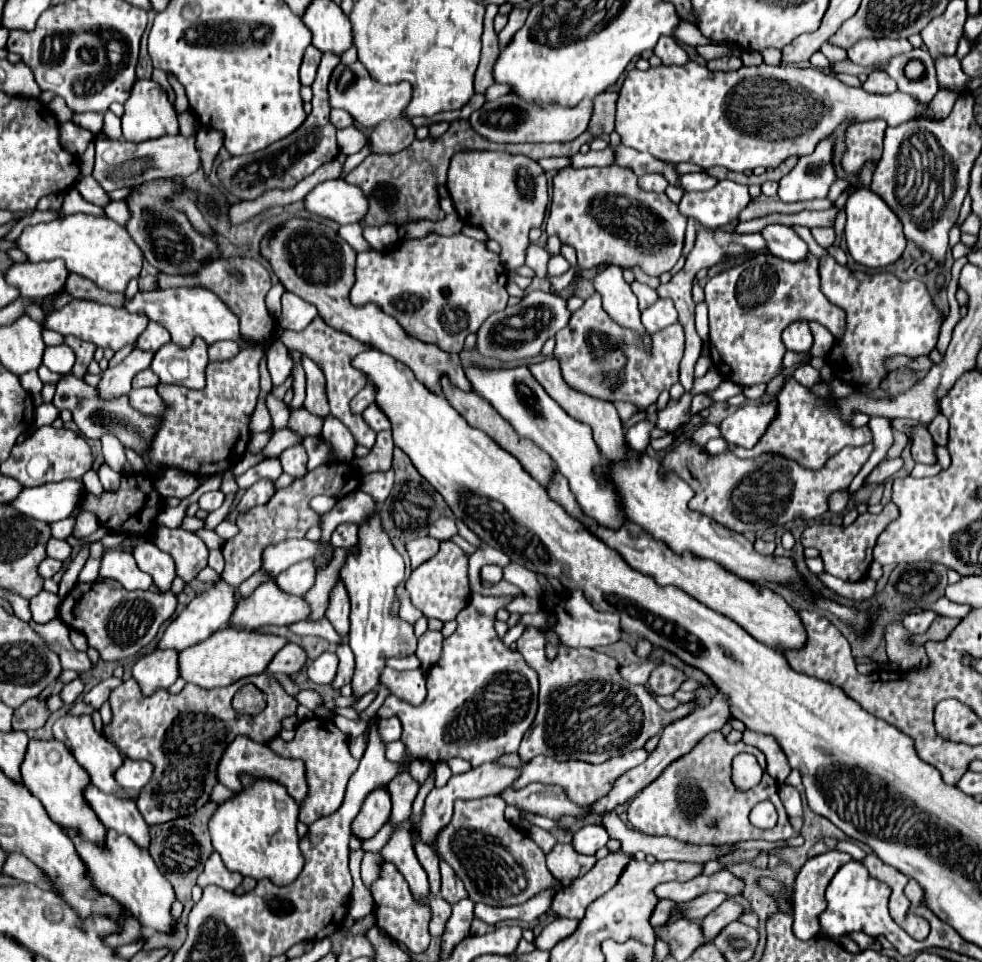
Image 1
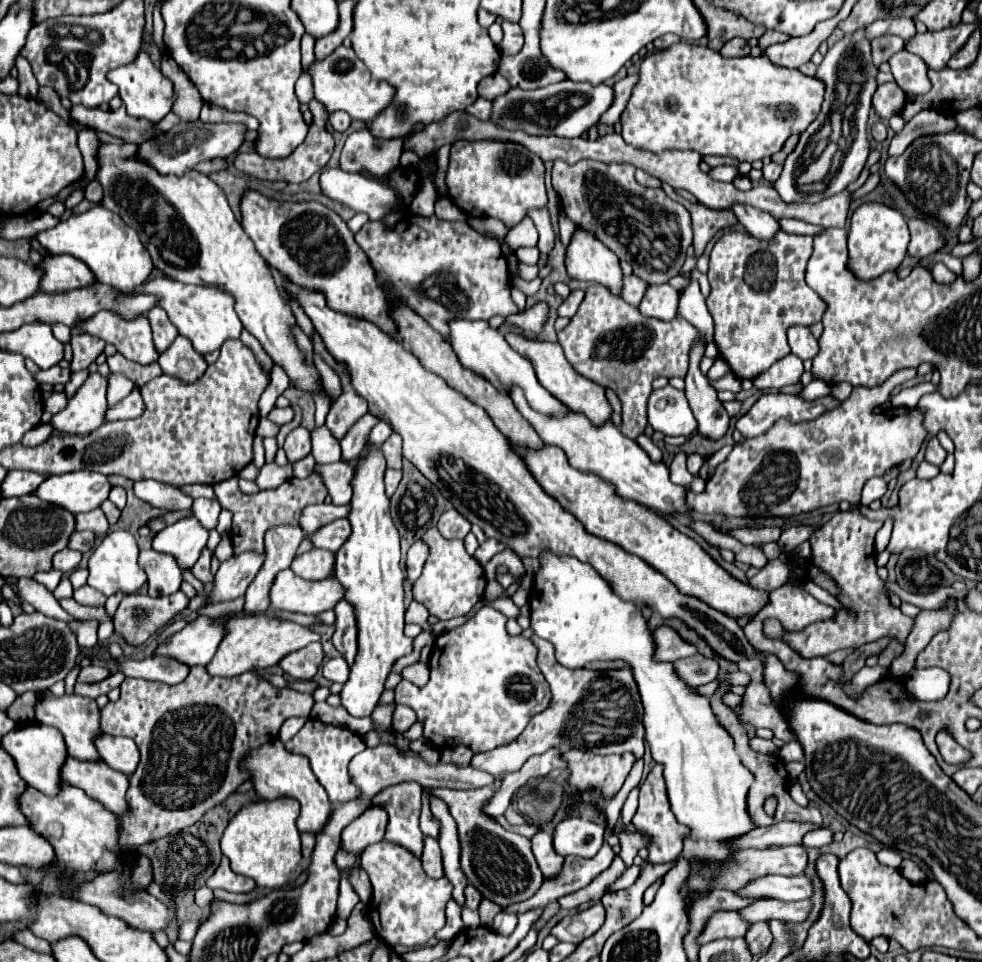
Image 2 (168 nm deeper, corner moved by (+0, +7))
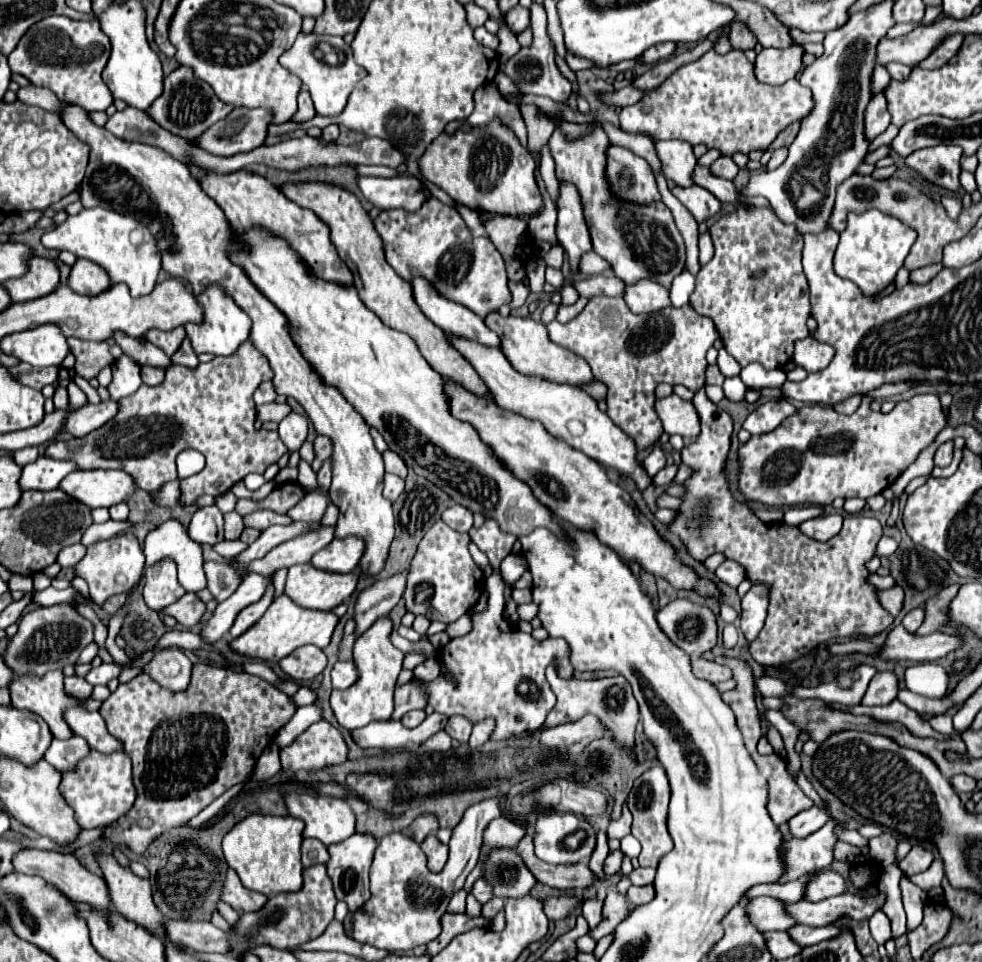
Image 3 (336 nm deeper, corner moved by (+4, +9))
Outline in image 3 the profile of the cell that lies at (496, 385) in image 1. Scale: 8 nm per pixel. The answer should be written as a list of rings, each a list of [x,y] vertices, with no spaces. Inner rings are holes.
[[[413,276],[411,286],[413,286],[415,302],[435,326],[457,336],[473,338],[475,342],[481,344],[489,344],[497,348],[501,346],[497,334],[493,334],[493,330],[489,330],[475,312],[465,308],[463,304],[443,298],[437,290],[433,290],[433,284],[429,280],[421,276]]]

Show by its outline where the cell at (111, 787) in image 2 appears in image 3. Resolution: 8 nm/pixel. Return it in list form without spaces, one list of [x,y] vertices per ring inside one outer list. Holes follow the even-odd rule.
[[[71,736],[69,740],[57,740],[53,738],[49,750],[45,752],[45,760],[59,772],[73,770],[77,760],[85,758],[89,752],[87,742],[81,736]]]

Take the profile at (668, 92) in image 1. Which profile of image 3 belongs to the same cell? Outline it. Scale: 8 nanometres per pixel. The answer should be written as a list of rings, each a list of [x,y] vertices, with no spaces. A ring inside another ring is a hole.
[[[715,50],[701,56],[697,62],[683,66],[675,74],[671,74],[661,88],[651,90],[641,102],[633,106],[625,106],[619,112],[621,130],[645,134],[655,140],[669,140],[669,138],[683,138],[691,144],[705,144],[707,148],[717,148],[721,154],[731,156],[733,152],[749,154],[751,150],[769,148],[775,136],[787,128],[791,122],[801,120],[813,108],[811,90],[801,86],[799,80],[789,80],[783,86],[765,86],[753,78],[753,64],[745,58],[741,50],[731,50],[729,54],[721,56]]]

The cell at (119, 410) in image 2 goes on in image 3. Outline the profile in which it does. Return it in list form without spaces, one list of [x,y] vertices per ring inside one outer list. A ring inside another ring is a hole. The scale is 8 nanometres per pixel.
[[[113,400],[101,402],[99,406],[85,404],[81,410],[67,414],[63,428],[61,428],[61,434],[67,432],[73,438],[83,438],[89,432],[101,428],[107,420],[113,418],[113,414],[117,414],[117,402],[113,402]]]

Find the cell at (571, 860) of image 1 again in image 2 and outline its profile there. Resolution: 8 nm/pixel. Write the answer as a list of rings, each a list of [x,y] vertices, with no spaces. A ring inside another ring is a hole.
[[[603,844],[603,848],[593,858],[565,856],[565,862],[561,866],[561,870],[555,876],[545,878],[541,888],[529,900],[511,904],[511,906],[503,908],[503,912],[507,912],[507,914],[523,914],[523,912],[529,912],[529,910],[545,908],[553,900],[587,886],[599,872],[609,868],[613,856],[615,854],[613,854],[609,844]]]

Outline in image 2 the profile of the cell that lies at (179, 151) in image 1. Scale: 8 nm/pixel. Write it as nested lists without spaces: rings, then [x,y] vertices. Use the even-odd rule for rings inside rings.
[[[179,122],[169,132],[159,134],[157,138],[149,138],[143,144],[139,144],[135,158],[139,162],[149,164],[159,174],[185,174],[187,170],[195,168],[199,162],[215,160],[215,158],[227,158],[237,152],[237,148],[243,142],[243,124],[207,124],[207,122]]]

